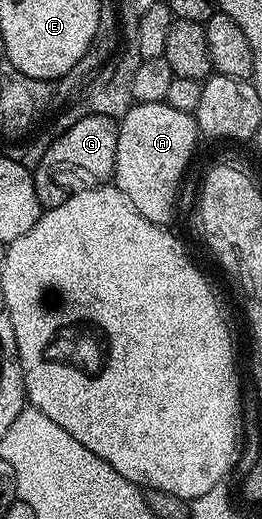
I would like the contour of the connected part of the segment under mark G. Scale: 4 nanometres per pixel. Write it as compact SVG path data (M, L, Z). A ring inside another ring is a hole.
M85 116L64 134L52 137L45 156L33 167L35 191L44 211L65 204L82 190L93 190L112 181L117 160L119 122L109 116Z

